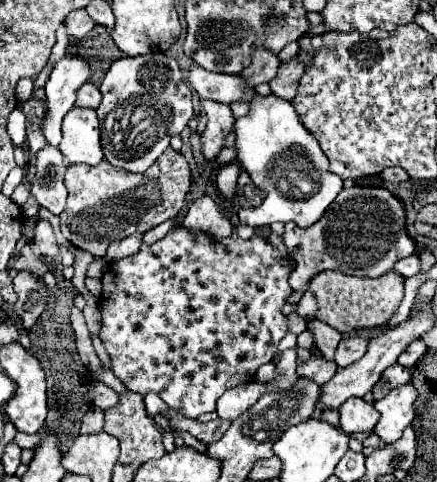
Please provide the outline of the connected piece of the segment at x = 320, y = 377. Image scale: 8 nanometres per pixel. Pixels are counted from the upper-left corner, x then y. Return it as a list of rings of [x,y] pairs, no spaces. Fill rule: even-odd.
[[[311,356],[303,366],[297,368],[297,374],[313,378],[317,384],[325,384],[335,376],[337,368],[339,366],[335,362],[329,362],[323,356]]]

